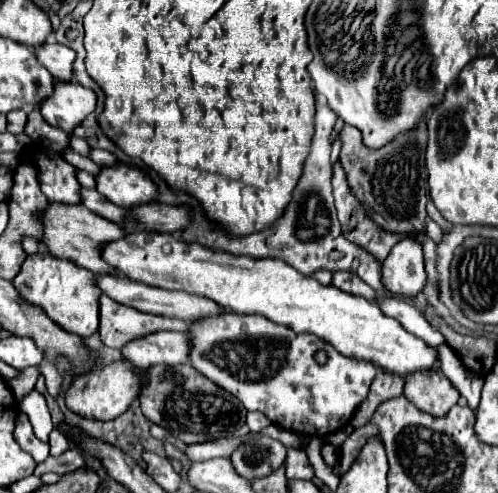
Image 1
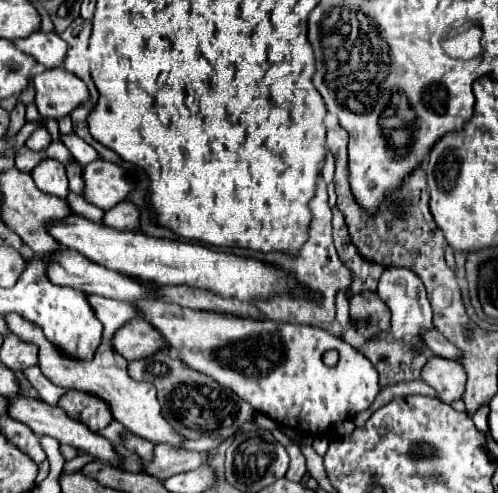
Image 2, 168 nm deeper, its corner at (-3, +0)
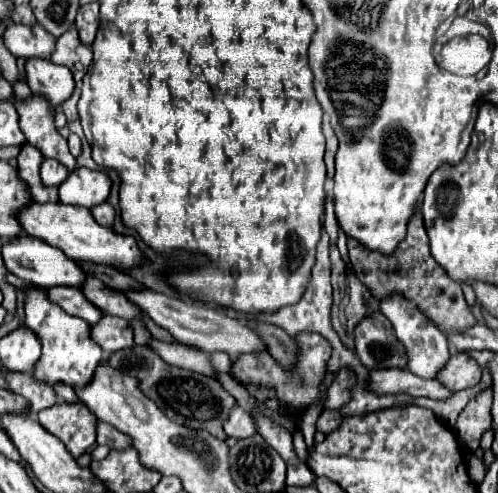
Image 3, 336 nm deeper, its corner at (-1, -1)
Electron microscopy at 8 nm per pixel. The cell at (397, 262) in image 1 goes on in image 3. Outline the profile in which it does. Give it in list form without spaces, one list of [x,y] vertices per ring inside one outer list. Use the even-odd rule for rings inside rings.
[[[391,296],[391,300],[383,300],[381,312],[389,318],[399,342],[405,346],[405,352],[409,358],[407,370],[417,376],[423,376],[423,378],[435,378],[435,374],[449,360],[447,338],[439,332],[439,328],[427,316],[423,316],[423,312],[419,312],[419,308],[415,308],[415,304],[411,304],[409,300],[403,300],[403,296]]]

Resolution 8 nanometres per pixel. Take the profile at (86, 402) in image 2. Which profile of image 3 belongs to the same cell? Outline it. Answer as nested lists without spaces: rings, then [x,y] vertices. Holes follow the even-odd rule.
[[[63,402],[41,410],[39,422],[67,446],[73,458],[81,456],[89,446],[95,444],[97,416],[91,414],[81,402]]]

